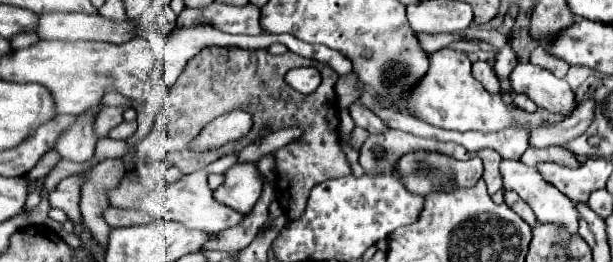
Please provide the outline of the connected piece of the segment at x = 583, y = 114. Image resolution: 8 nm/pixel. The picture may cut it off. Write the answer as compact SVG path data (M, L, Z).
M583 101L571 115L567 115L559 123L543 123L541 127L531 127L529 145L531 147L549 147L549 145L567 145L575 137L583 135L583 131L591 123L591 111L595 103Z

